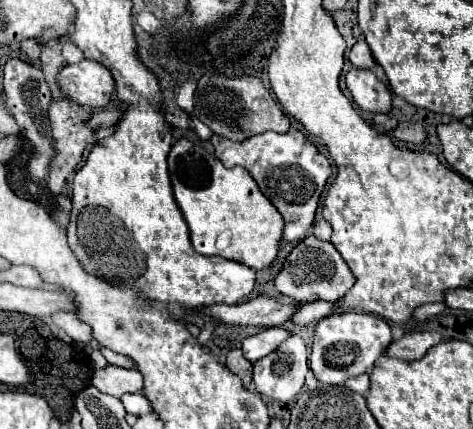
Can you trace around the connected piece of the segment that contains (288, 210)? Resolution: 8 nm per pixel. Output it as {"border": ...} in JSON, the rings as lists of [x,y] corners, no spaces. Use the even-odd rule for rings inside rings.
{"border":[[[292,128],[286,134],[264,132],[242,142],[232,142],[222,136],[212,136],[210,142],[214,144],[218,160],[222,160],[226,168],[244,166],[252,174],[252,178],[258,182],[262,194],[282,214],[284,218],[282,240],[292,242],[292,240],[306,238],[308,228],[314,222],[314,214],[316,214],[324,184],[328,176],[332,174],[330,160],[298,128]]]}

